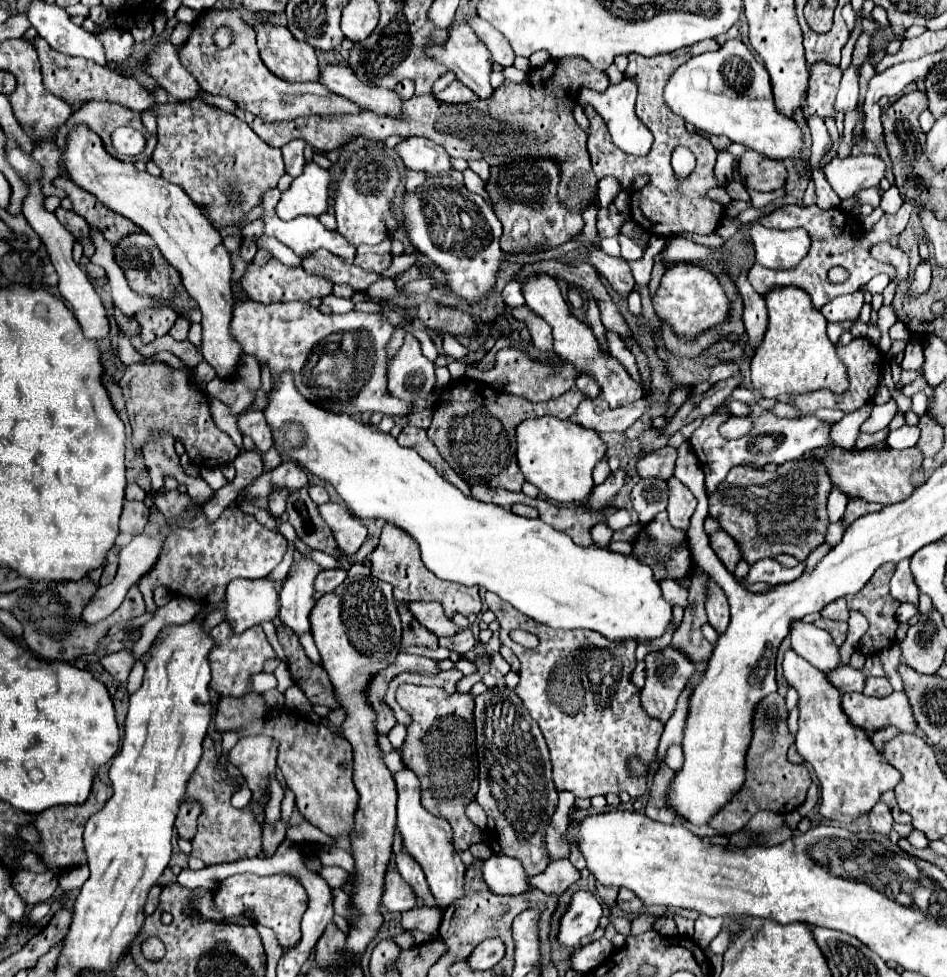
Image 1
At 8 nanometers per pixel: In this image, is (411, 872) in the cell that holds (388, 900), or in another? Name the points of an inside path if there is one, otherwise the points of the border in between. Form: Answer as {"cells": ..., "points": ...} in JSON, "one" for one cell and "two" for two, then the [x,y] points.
{"cells":"two","points":[[397,870],[399,870],[401,877],[412,887],[414,896],[419,900],[419,905]]}

